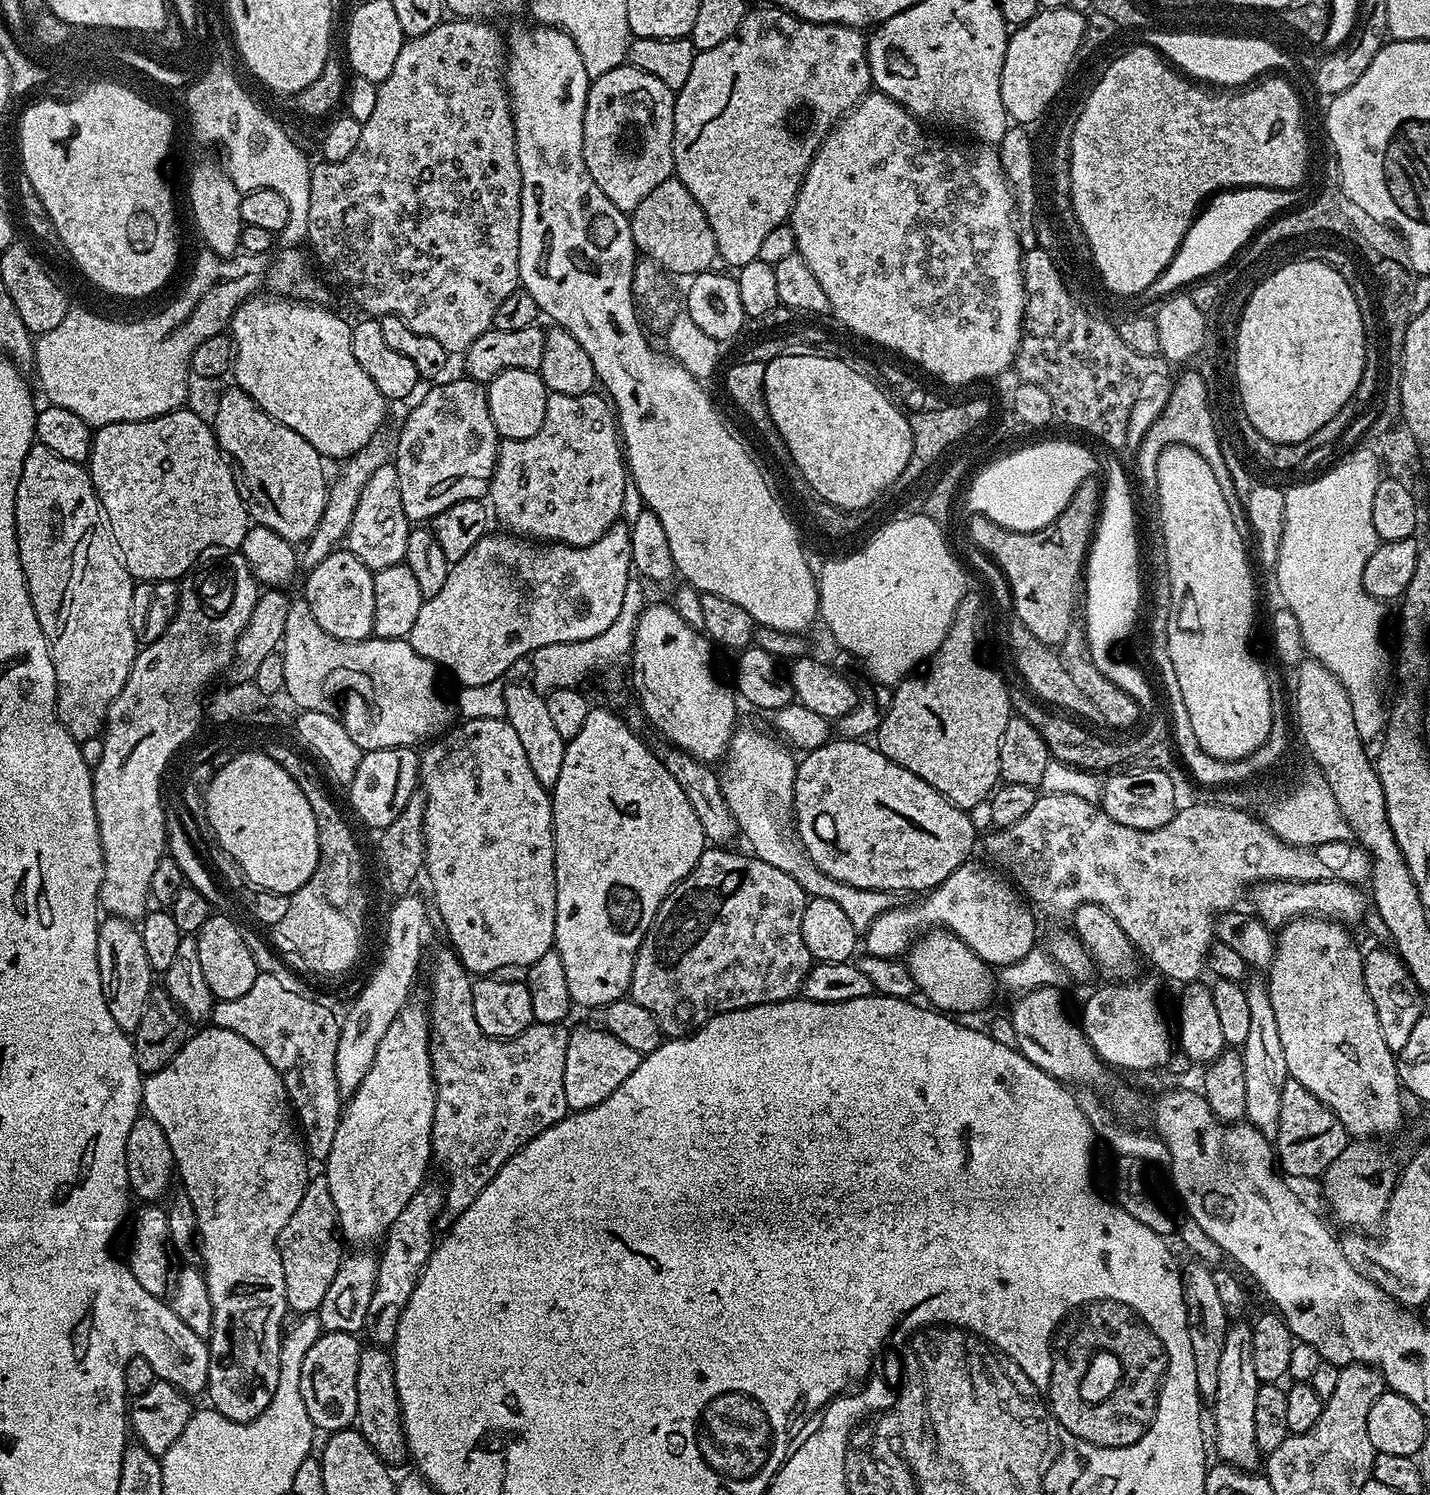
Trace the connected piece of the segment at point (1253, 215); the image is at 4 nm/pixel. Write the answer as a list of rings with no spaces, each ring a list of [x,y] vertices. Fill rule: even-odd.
[[[1241,188],[1217,193],[1193,221],[1166,270],[1141,293],[1141,299],[1155,303],[1221,271],[1264,225],[1299,205],[1305,196],[1305,191],[1300,188]]]

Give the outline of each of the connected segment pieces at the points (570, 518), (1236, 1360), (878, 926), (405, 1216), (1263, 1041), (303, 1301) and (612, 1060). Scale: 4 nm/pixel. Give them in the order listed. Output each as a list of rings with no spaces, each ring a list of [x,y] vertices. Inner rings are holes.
[[[595,391],[581,396],[551,393],[546,402],[546,418],[538,434],[501,443],[487,499],[495,523],[497,520],[505,533],[533,542],[569,544],[581,548],[590,546],[590,542],[598,542],[598,538],[602,538],[602,534],[606,534],[606,530],[621,519],[624,495],[628,488],[630,492],[630,472],[626,467],[614,409],[603,395],[596,395]]]
[[[1236,1322],[1229,1327],[1226,1334],[1226,1346],[1222,1346],[1222,1358],[1218,1362],[1218,1390],[1212,1404],[1212,1420],[1216,1423],[1216,1452],[1221,1456],[1225,1465],[1236,1470],[1252,1470],[1256,1463],[1261,1463],[1262,1453],[1255,1444],[1254,1436],[1254,1406],[1257,1405],[1260,1379],[1254,1374],[1252,1361],[1252,1324]]]
[[[975,862],[958,866],[950,878],[931,892],[904,908],[882,914],[862,936],[863,951],[869,956],[896,960],[903,957],[925,932],[947,930],[962,938],[978,958],[997,969],[1026,958],[1026,954],[1037,947],[1033,909],[1025,903],[1021,893],[995,867],[992,868]]]
[[[431,1182],[420,1185],[419,1190],[402,1206],[402,1214],[390,1222],[386,1235],[383,1237],[384,1249],[378,1252],[376,1265],[376,1285],[370,1298],[370,1310],[366,1310],[366,1322],[363,1331],[373,1345],[391,1345],[398,1330],[398,1322],[402,1318],[402,1310],[406,1310],[406,1302],[410,1302],[410,1294],[414,1294],[414,1286],[426,1266],[434,1247],[432,1240],[432,1223],[436,1215],[442,1212],[442,1188]]]
[[[1267,983],[1248,984],[1244,989],[1246,1007],[1250,1009],[1250,1030],[1240,1052],[1242,1066],[1246,1070],[1247,1123],[1269,1138],[1275,1137],[1280,1123],[1278,1110],[1282,1110],[1282,1086],[1288,1079],[1286,1053],[1282,1051],[1282,1038],[1278,1038],[1278,1022],[1274,1018],[1274,1006],[1270,1003]]]
[[[316,1174],[309,1179],[302,1202],[298,1202],[298,1210],[294,1210],[290,1222],[286,1222],[278,1243],[289,1309],[296,1314],[315,1313],[322,1298],[326,1298],[326,1290],[330,1290],[330,1282],[334,1282],[334,1274],[338,1274],[342,1259],[334,1200],[330,1198],[324,1175]]]
[[[595,1026],[576,1029],[573,1027],[568,1034],[564,1079],[569,1109],[593,1108],[598,1106],[598,1102],[610,1098],[610,1094],[614,1094],[614,1090],[618,1090],[618,1086],[622,1086],[626,1078],[634,1074],[634,1070],[638,1070],[641,1059],[641,1052],[614,1038],[614,1034],[603,1032],[601,1028]]]

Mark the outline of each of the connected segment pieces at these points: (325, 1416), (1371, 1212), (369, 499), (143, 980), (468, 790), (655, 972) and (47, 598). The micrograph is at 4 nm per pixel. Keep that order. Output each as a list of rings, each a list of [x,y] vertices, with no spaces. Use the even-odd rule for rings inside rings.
[[[321,1331],[318,1342],[310,1346],[302,1362],[302,1402],[306,1402],[306,1414],[310,1414],[313,1429],[324,1431],[324,1434],[341,1432],[343,1428],[352,1428],[356,1422],[358,1410],[358,1358],[362,1341],[359,1335],[350,1332]]]
[[[1372,1138],[1353,1139],[1330,1162],[1322,1177],[1322,1196],[1332,1207],[1332,1216],[1348,1228],[1376,1228],[1384,1222],[1384,1212],[1388,1209],[1388,1199],[1398,1179],[1397,1169],[1392,1169],[1392,1160],[1379,1148]]]
[[[395,463],[378,466],[362,494],[358,494],[358,506],[354,509],[354,518],[350,518],[346,548],[360,559],[373,572],[386,570],[386,566],[401,563],[406,554],[406,542],[410,531],[410,521],[406,510],[402,510],[402,490],[398,486],[398,470]]]
[[[105,915],[99,921],[99,926],[98,974],[102,978],[102,994],[114,1022],[118,1022],[122,1031],[132,1034],[135,1033],[138,1022],[142,1022],[142,1010],[146,1010],[148,997],[154,991],[150,958],[146,958],[139,927],[133,921],[124,920],[121,916]]]
[[[496,717],[464,720],[449,727],[443,735],[433,739],[428,746],[429,748],[420,756],[418,781],[426,802],[423,871],[426,876],[428,872],[428,884],[432,887],[431,903],[434,905],[435,915],[436,912],[440,915],[440,920],[448,931],[447,943],[470,974],[496,974],[499,973],[496,972],[499,968],[527,969],[528,965],[538,962],[542,954],[553,951],[556,942],[556,867],[552,837],[552,797],[549,789],[542,787],[538,778],[534,778],[534,770],[530,770],[530,761],[526,758],[526,749],[518,739],[514,726],[510,726],[507,719]]]
[[[724,846],[705,847],[704,853],[698,858],[694,870],[686,874],[686,878],[679,880],[668,892],[668,897],[662,902],[654,922],[646,930],[636,951],[634,970],[632,971],[632,986],[630,998],[638,1002],[638,1006],[650,1010],[658,1022],[661,1033],[668,1038],[691,1036],[708,1020],[720,1016],[723,1012],[733,1012],[743,1008],[753,1008],[759,1004],[777,1004],[783,1000],[790,1000],[801,995],[806,974],[814,963],[810,950],[806,950],[806,942],[802,942],[802,914],[806,910],[810,897],[798,886],[798,882],[783,870],[778,870],[769,863],[760,861],[756,855],[743,856],[740,852],[728,852]]]
[[[39,442],[33,443],[31,450],[26,454],[26,462],[22,466],[22,474],[16,491],[16,541],[20,551],[20,561],[24,577],[28,583],[28,593],[32,599],[34,610],[38,614],[38,622],[48,639],[48,651],[52,654],[54,674],[56,675],[56,717],[62,726],[77,740],[77,742],[100,736],[104,730],[104,721],[108,718],[108,707],[118,698],[122,686],[126,686],[126,678],[136,660],[138,641],[134,630],[130,626],[130,598],[134,581],[129,572],[124,569],[124,562],[118,555],[118,549],[112,538],[112,529],[108,526],[108,515],[96,496],[96,487],[92,484],[91,475],[86,471],[84,464],[75,464],[58,454],[54,454]]]

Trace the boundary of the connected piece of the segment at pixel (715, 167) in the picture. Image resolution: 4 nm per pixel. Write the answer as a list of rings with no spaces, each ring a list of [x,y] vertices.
[[[769,6],[769,8],[753,7],[744,16],[742,26],[738,26],[736,33],[726,38],[726,42],[714,46],[714,50],[696,53],[694,66],[690,66],[690,78],[686,78],[686,86],[682,86],[675,93],[672,166],[675,179],[680,180],[682,186],[686,186],[690,194],[694,194],[694,202],[702,206],[702,214],[706,214],[714,230],[719,259],[725,260],[732,267],[729,269],[739,270],[746,262],[757,259],[766,234],[770,234],[770,230],[774,230],[791,217],[796,195],[802,186],[804,175],[808,173],[810,162],[816,157],[817,150],[824,145],[828,133],[840,123],[845,113],[855,108],[868,95],[873,83],[867,50],[868,41],[865,33],[859,28],[851,28],[845,24],[815,24],[800,19],[792,12],[785,12],[783,8]]]

